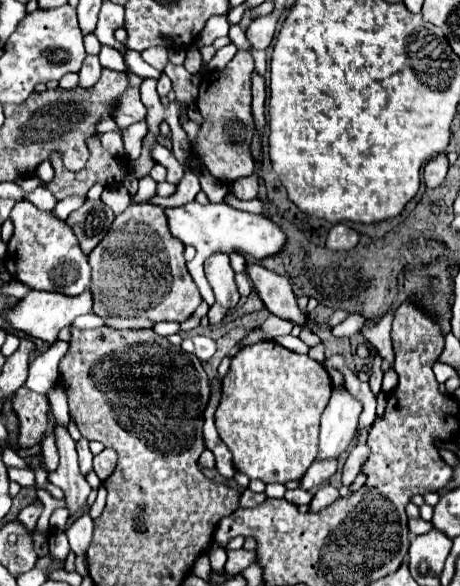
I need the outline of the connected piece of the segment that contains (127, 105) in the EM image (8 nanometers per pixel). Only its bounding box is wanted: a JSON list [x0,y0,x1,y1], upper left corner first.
[112,71,146,127]

